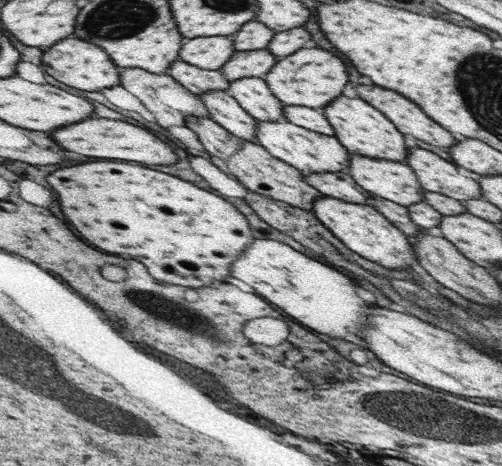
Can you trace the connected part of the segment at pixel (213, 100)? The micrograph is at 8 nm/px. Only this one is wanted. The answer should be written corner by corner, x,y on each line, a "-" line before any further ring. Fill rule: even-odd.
227,92
202,93
209,117
223,125
228,132
250,142
258,140
258,120

